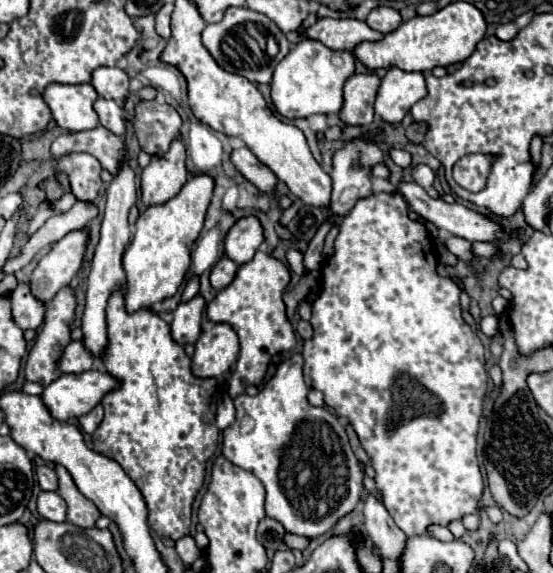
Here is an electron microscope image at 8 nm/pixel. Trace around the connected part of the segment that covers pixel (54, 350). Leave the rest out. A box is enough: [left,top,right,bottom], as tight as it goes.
[25,286,77,386]

